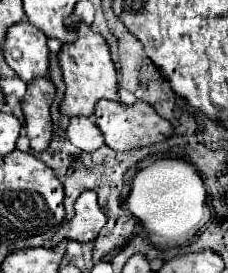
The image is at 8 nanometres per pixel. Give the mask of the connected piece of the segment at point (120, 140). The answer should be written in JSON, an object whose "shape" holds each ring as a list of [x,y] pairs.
{"shape":[[[100,100],[96,104],[94,116],[96,116],[98,130],[104,136],[104,144],[112,150],[118,150],[118,152],[150,146],[150,144],[156,144],[156,142],[164,142],[172,136],[172,124],[168,120],[164,120],[162,116],[158,116],[158,112],[142,100],[136,100],[132,106],[126,106],[122,102]]]}

